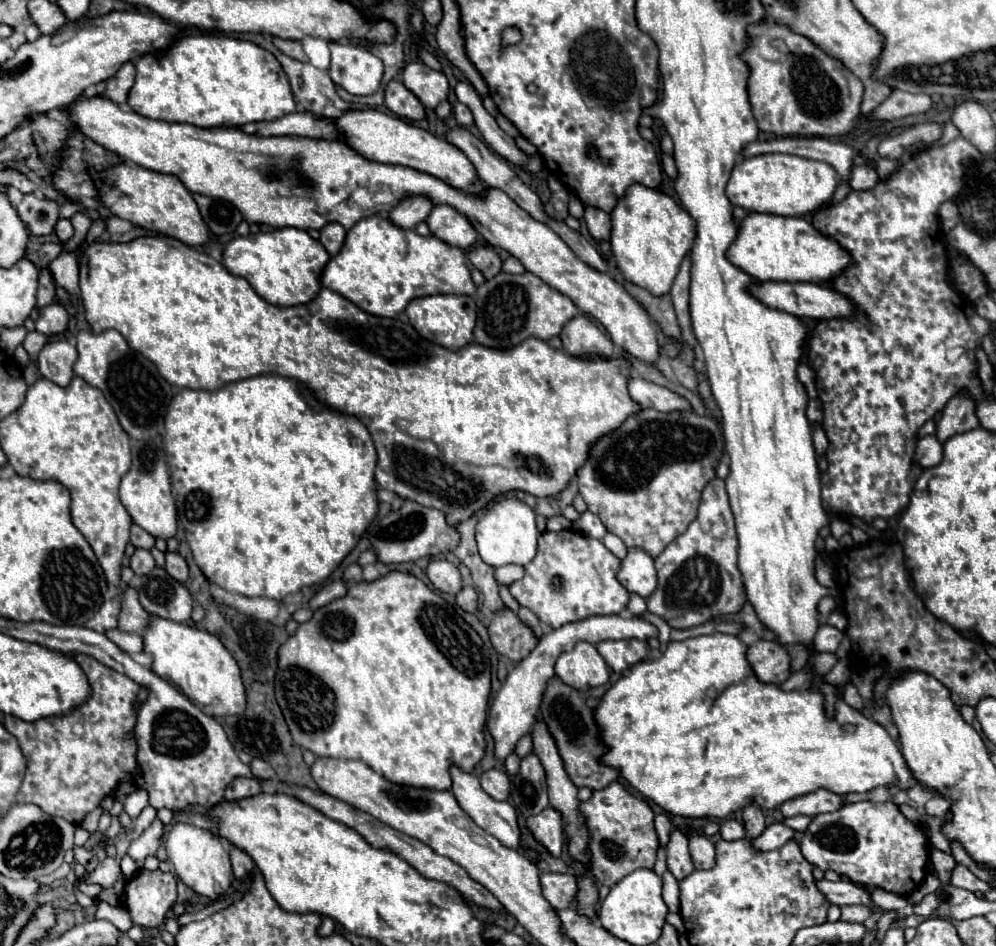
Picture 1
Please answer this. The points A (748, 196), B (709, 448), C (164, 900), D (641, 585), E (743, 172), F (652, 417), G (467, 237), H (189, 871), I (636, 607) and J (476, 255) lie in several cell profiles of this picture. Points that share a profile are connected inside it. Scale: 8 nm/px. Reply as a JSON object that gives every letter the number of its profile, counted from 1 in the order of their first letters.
{"A":1,"B":2,"C":3,"D":4,"E":1,"F":2,"G":5,"H":6,"I":7,"J":8}

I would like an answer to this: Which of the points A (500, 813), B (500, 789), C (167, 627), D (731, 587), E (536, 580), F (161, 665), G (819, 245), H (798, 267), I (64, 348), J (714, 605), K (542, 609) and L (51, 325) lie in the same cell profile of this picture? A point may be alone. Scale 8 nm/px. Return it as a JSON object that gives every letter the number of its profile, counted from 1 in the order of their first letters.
{"A":1,"B":2,"C":3,"D":4,"E":5,"F":3,"G":6,"H":6,"I":7,"J":4,"K":5,"L":8}

